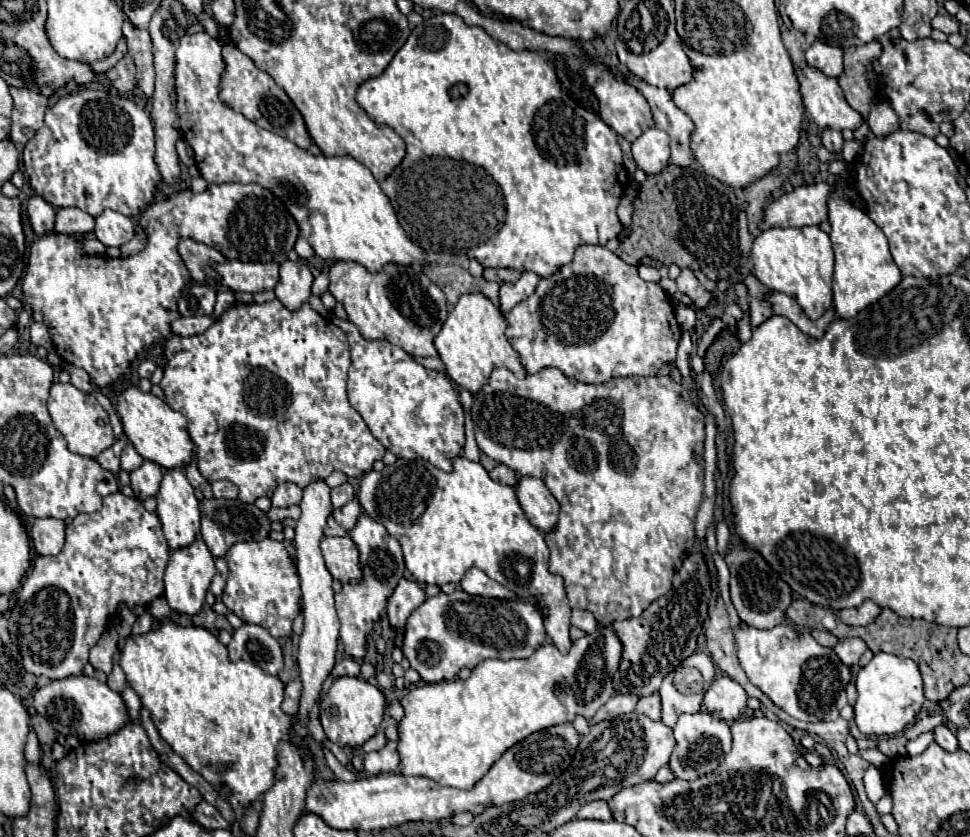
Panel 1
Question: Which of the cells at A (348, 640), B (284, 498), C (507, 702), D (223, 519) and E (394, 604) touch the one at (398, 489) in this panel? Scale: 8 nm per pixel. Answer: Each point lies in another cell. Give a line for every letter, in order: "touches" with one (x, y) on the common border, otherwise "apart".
A: touches (389, 535)
B: apart
C: touches (558, 648)
D: apart
E: touches (416, 580)

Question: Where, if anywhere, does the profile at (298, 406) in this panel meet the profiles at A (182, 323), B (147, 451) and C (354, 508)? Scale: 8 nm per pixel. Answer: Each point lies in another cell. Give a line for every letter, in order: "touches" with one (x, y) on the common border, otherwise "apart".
A: touches (194, 334)
B: touches (186, 426)
C: apart

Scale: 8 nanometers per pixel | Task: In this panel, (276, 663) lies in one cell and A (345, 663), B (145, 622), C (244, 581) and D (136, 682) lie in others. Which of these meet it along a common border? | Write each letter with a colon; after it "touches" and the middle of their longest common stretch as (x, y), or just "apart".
A: apart
B: apart
C: touches (262, 628)
D: touches (248, 662)

